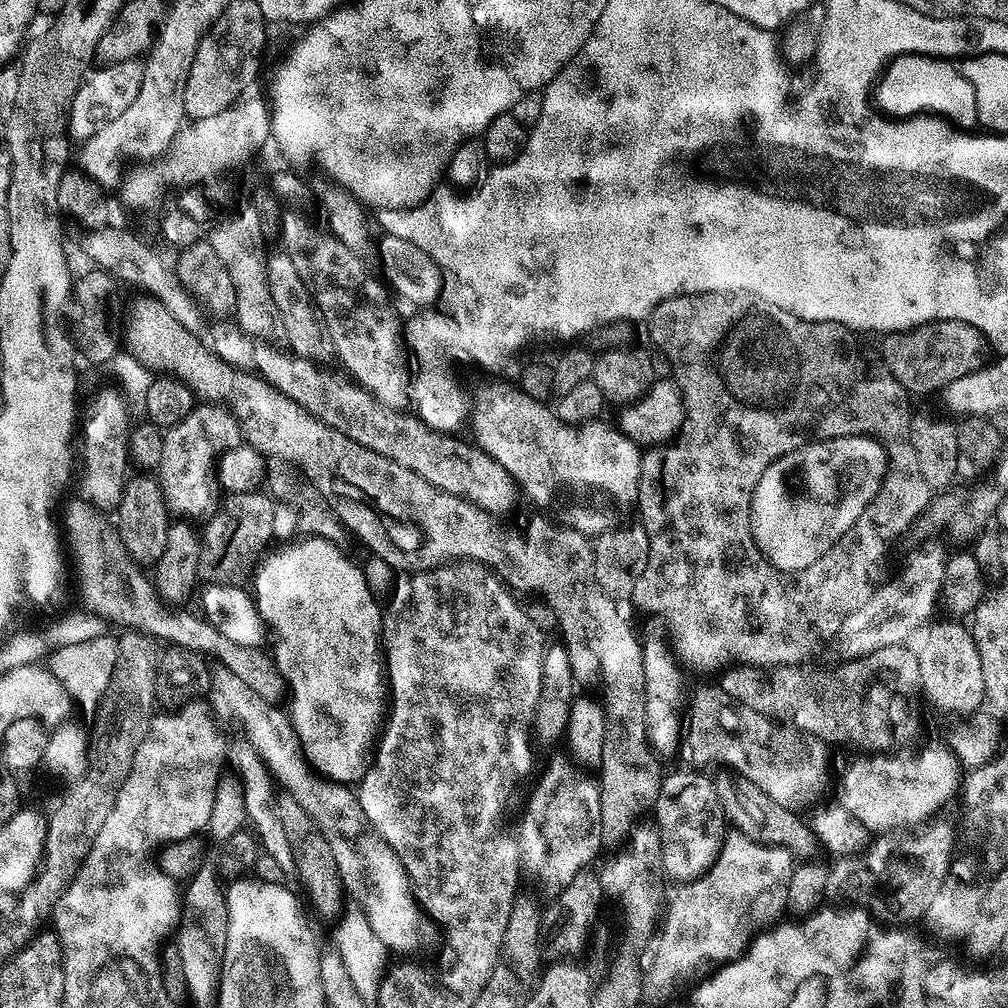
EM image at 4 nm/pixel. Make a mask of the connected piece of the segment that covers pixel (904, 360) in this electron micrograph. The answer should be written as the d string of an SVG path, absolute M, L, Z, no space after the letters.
M930 320L905 332L887 333L883 340L883 367L913 397L947 389L950 382L977 372L986 360L986 342L981 333L957 320Z

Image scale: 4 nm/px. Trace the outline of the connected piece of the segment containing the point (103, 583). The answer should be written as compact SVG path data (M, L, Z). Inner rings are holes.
M76 498L69 506L64 520L62 516L67 545L69 542L76 555L76 570L80 574L84 600L88 603L87 611L96 613L109 625L121 624L121 629L142 632L157 642L167 642L189 654L205 652L221 664L224 672L232 672L262 698L269 702L275 701L278 676L270 665L269 657L267 660L259 652L259 647L230 642L230 638L226 638L226 634L219 632L203 615L176 612L180 610L169 606L157 592L155 583L149 577L148 580L144 577L145 569L128 553L113 521L111 524L104 516L107 515L101 509L92 507L83 498Z

